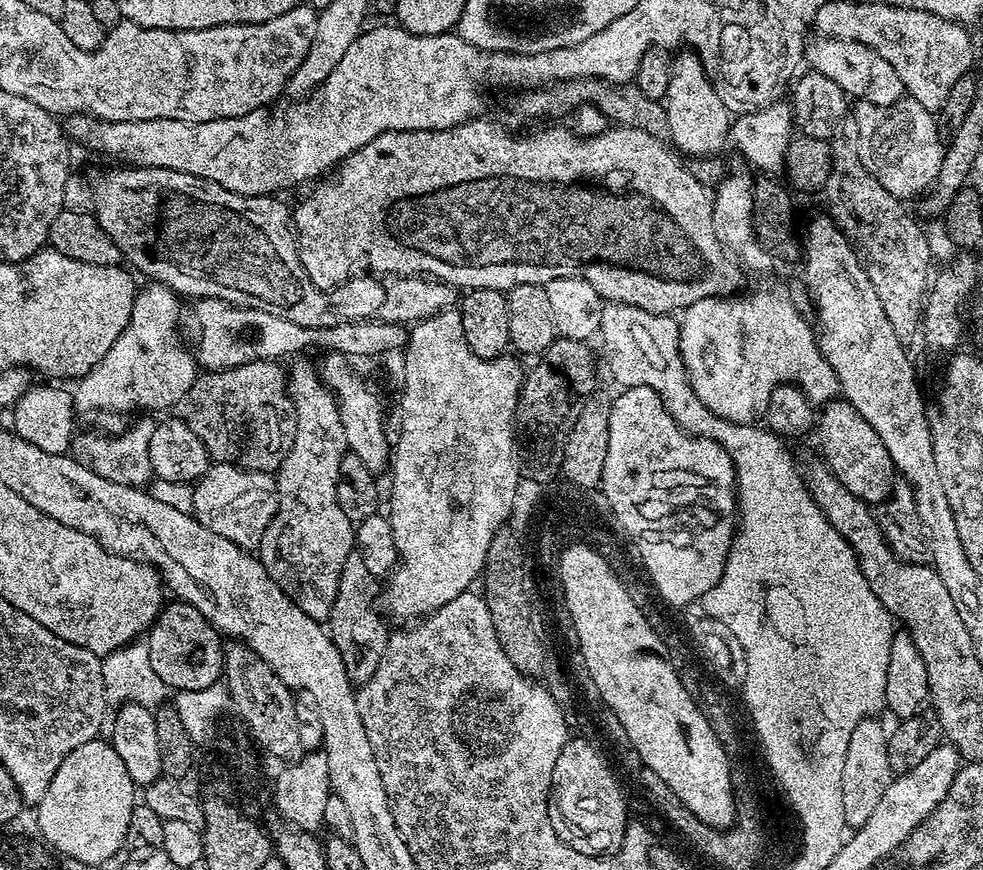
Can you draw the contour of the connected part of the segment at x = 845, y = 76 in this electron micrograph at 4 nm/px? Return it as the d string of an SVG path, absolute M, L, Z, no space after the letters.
M824 38L820 41L821 44L816 48L815 71L838 82L838 86L842 86L842 90L849 98L861 96L862 99L876 104L877 109L881 109L897 104L905 95L904 83L899 80L894 67L882 58L879 50L869 48L856 38Z

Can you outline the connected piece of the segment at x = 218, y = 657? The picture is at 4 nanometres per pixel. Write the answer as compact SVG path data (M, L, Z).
M169 603L147 633L150 660L168 690L206 690L221 679L225 641L193 604Z

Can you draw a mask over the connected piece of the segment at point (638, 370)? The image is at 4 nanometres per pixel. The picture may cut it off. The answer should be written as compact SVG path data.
M608 304L604 307L600 331L617 387L625 389L646 386L654 390L662 398L667 412L678 421L684 431L693 435L719 441L720 432L724 432L724 428L738 427L738 423L714 414L694 392L681 356L679 321L673 315L646 311L629 304Z

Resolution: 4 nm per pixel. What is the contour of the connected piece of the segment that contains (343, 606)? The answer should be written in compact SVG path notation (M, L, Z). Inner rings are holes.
M353 550L346 558L346 566L342 568L342 578L338 586L336 601L332 604L330 617L330 635L338 650L345 654L356 652L368 670L375 670L380 665L388 649L390 628L384 625L384 620L372 609L376 595L381 595L382 588L378 585L378 577L366 570L366 562L359 551Z

